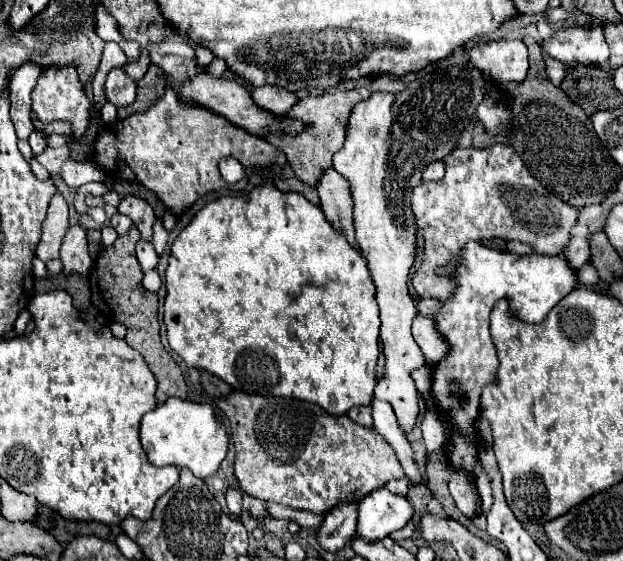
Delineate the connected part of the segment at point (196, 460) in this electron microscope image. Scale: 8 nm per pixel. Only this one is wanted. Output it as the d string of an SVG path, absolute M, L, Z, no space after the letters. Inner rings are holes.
M168 399L154 411L142 417L140 427L142 447L156 467L174 465L188 467L196 477L206 479L214 475L228 451L228 433L216 411L208 403L194 403L188 399Z

